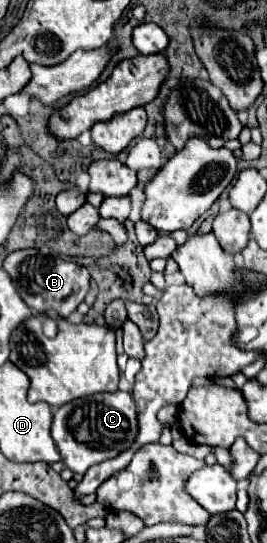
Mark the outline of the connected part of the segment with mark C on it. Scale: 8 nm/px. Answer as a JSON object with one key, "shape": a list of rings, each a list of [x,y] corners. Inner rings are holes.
{"shape":[[[126,391],[96,393],[90,397],[74,399],[58,407],[52,421],[52,437],[60,455],[64,457],[64,465],[78,475],[84,475],[88,467],[112,459],[132,447],[132,443],[136,441],[136,431],[136,403]]]}

